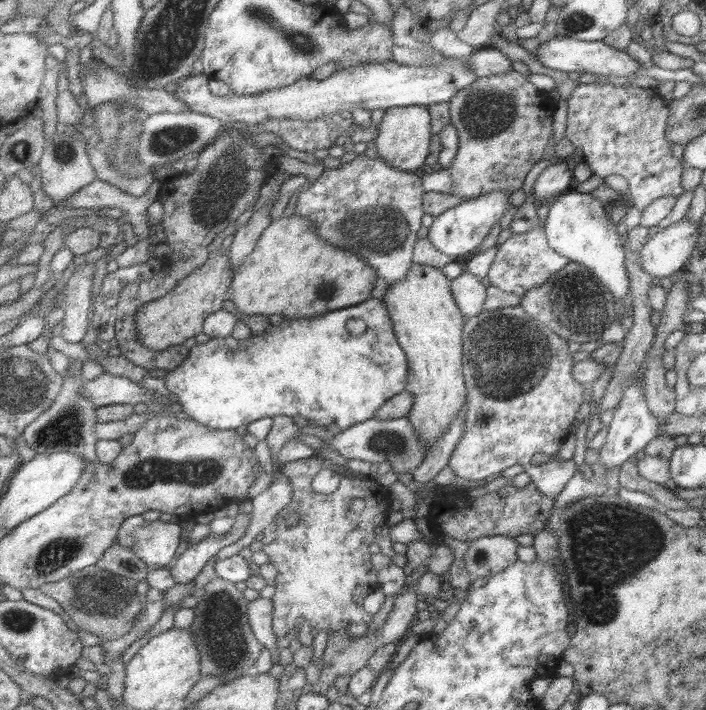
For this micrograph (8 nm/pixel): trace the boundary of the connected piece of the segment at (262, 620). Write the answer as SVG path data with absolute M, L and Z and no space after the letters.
M259 597L253 600L249 606L249 618L255 636L269 650L272 664L277 665L281 654L277 647L280 638L273 630L274 611L271 599Z

